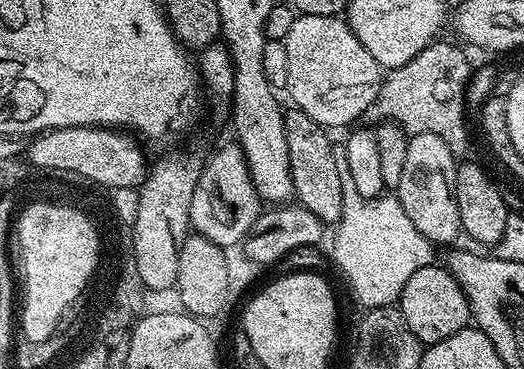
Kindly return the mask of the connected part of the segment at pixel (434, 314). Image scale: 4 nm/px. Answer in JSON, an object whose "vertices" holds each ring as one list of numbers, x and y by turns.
{"vertices":[[438,263,419,269,405,284,397,307,420,344,430,346,468,327,471,307,453,274]]}

